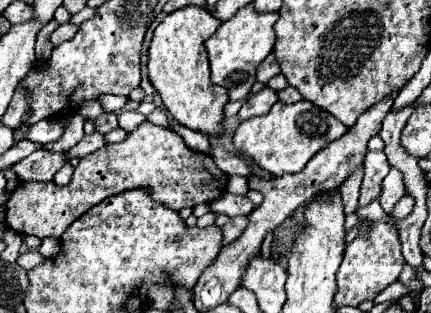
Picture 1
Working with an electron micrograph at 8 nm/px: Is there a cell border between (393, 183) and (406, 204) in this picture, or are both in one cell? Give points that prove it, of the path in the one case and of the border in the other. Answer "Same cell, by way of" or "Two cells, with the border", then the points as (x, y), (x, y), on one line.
Two cells, with the border (389, 214), (393, 210), (395, 203), (397, 203), (397, 201), (399, 201), (399, 199), (401, 199), (401, 197), (404, 197), (406, 194)

